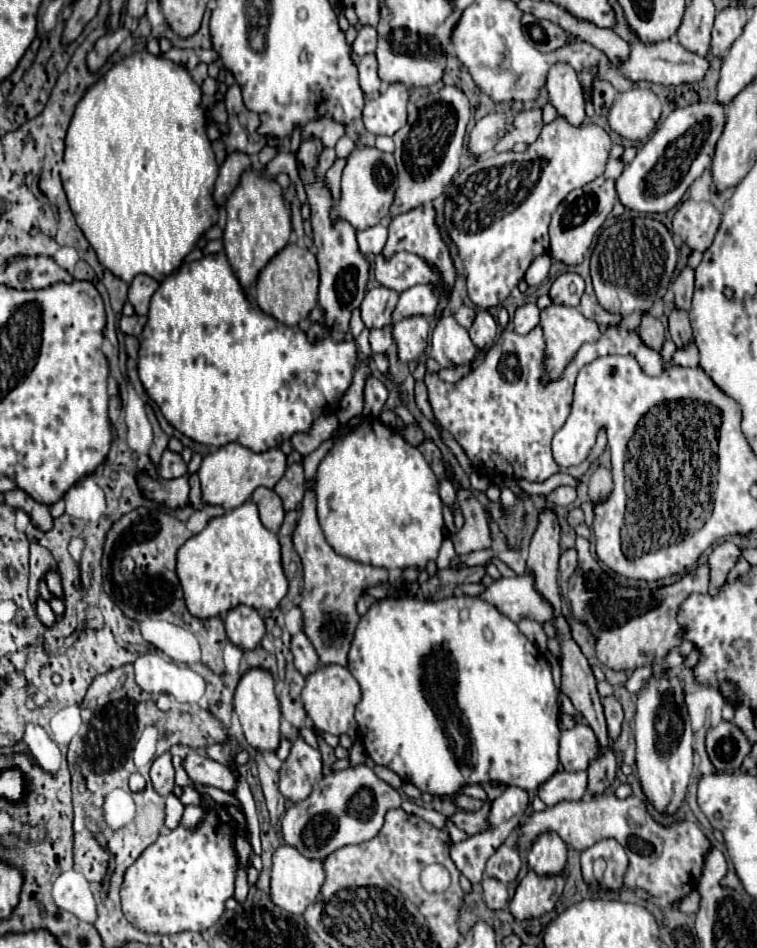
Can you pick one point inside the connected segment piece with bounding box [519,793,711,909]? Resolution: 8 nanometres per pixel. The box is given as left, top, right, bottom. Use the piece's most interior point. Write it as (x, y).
(666, 860)

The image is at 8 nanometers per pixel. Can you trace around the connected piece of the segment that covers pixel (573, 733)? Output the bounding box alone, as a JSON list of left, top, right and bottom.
[559,723,597,771]

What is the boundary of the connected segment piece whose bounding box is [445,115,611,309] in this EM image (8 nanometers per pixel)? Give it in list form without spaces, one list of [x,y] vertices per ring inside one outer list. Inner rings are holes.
[[[563,115],[547,123],[539,139],[527,147],[523,153],[499,153],[495,157],[481,157],[475,165],[463,169],[455,175],[449,185],[449,197],[445,203],[445,225],[449,237],[457,243],[459,255],[467,271],[467,291],[477,307],[489,309],[503,303],[511,289],[523,279],[527,267],[537,255],[549,251],[549,219],[557,205],[567,197],[569,191],[591,183],[605,171],[605,163],[611,153],[609,133],[595,123],[583,123],[579,127],[571,125]]]

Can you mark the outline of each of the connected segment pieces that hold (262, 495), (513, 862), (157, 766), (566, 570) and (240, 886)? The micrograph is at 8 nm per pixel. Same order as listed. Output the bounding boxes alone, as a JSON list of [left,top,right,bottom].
[[251,487,285,533],[485,845,521,883],[151,753,175,797],[559,549,577,585],[235,865,249,903]]

